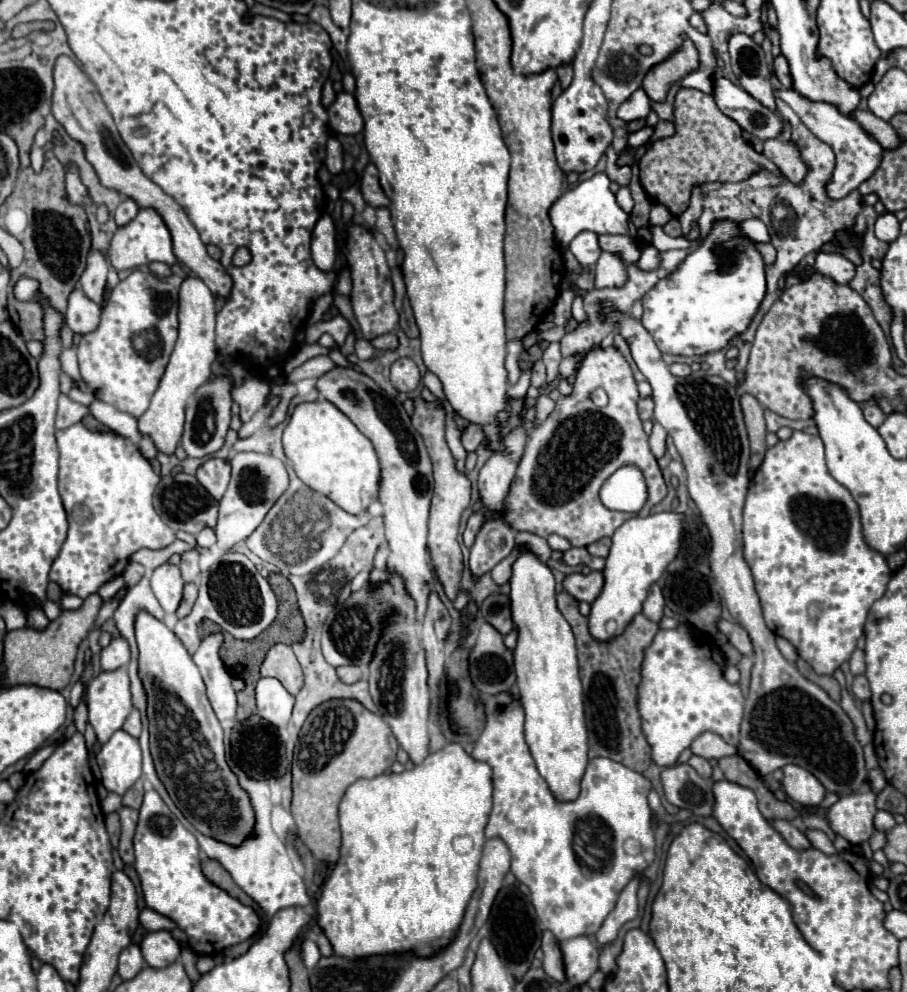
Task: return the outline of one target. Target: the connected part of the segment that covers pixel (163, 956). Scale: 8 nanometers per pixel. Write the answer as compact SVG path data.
M166 930L148 934L142 940L140 950L142 950L142 956L150 968L166 968L180 956L178 942Z

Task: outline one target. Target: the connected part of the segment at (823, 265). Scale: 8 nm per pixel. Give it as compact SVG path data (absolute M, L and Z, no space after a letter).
M818 252L816 256L816 270L824 276L830 276L838 284L848 284L848 280L854 276L854 264L848 262L840 254L824 254Z

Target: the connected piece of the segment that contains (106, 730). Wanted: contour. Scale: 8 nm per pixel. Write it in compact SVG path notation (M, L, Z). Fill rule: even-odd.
M126 668L116 672L100 672L88 686L88 722L92 724L98 742L104 744L122 728L132 710L130 680Z

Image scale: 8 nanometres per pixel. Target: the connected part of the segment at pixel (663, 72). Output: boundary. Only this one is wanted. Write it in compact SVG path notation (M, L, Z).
M684 36L682 46L672 56L668 56L666 60L662 60L660 64L656 64L648 70L648 74L644 76L642 88L650 96L650 100L662 102L666 98L666 92L670 90L670 86L676 84L686 74L694 72L696 68L698 68L698 52L696 52L692 40Z

